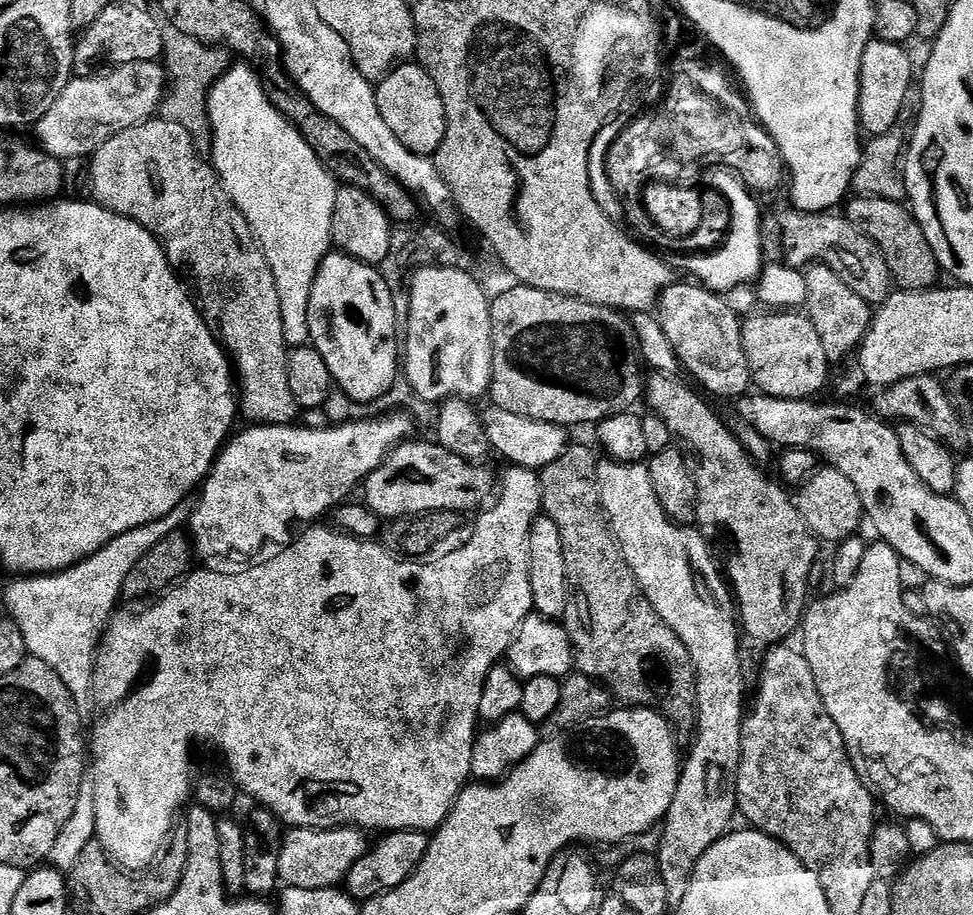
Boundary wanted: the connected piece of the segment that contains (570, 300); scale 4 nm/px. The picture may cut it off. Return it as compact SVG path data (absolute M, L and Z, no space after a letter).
M517 283L516 288L508 288L500 297L491 301L492 309L492 344L493 344L493 376L490 389L491 403L502 410L510 410L510 414L518 414L526 418L534 418L538 422L550 422L551 424L562 424L573 426L572 424L589 424L595 426L601 420L610 418L619 412L627 412L635 409L636 403L641 403L646 392L646 376L640 373L642 369L642 357L638 338L634 334L634 326L631 319L625 313L616 311L615 308L606 306L594 306L590 302L582 302L573 296L563 296L554 294L546 290L531 288L525 284Z

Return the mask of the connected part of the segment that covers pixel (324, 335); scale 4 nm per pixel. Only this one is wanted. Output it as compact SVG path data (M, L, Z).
M332 250L318 266L314 290L310 290L311 347L326 358L335 387L360 406L370 406L385 396L402 368L392 289L379 267Z

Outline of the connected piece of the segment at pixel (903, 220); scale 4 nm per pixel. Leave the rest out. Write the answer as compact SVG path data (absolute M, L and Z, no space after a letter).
M853 195L847 204L847 220L880 247L897 289L924 292L927 288L937 287L939 280L936 279L942 276L940 264L930 242L926 242L926 234L922 234L922 226L901 201Z

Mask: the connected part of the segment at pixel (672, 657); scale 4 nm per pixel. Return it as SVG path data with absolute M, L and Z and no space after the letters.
M573 443L564 451L562 458L558 458L558 462L550 462L550 466L540 472L543 515L549 516L554 526L558 526L558 534L562 534L562 558L566 558L570 593L562 623L572 643L575 671L600 681L621 705L653 708L656 712L663 712L673 725L691 725L697 719L694 662L678 634L674 634L674 630L658 618L616 545L616 538L600 506L597 463L598 456L586 445Z

